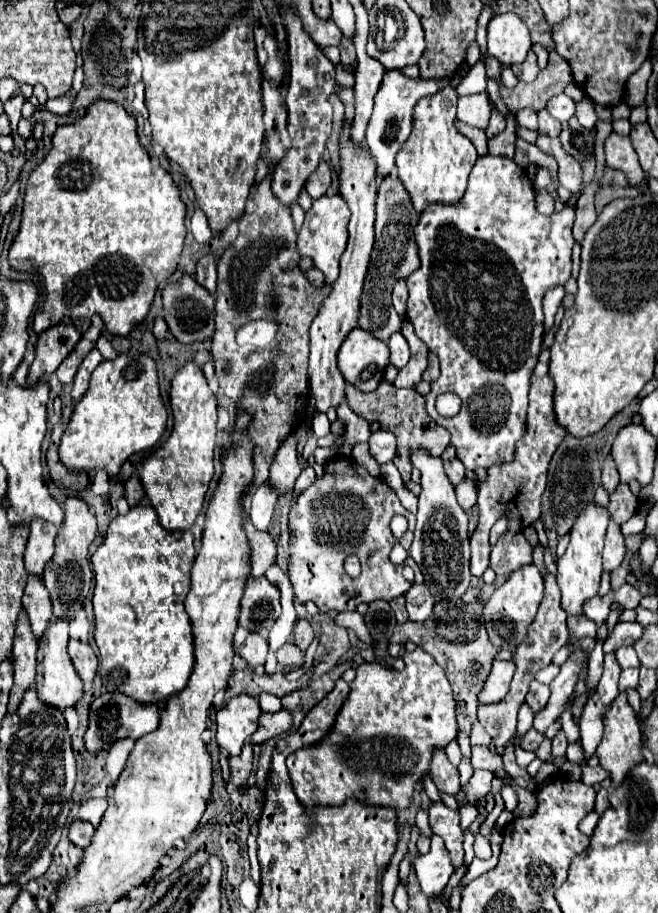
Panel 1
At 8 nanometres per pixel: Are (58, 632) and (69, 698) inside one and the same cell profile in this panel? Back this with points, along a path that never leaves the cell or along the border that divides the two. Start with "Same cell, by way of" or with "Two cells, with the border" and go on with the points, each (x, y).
Same cell, by way of (57, 665)

